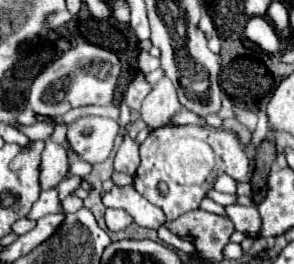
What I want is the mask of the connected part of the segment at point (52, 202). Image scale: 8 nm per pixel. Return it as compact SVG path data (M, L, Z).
M49 189L49 191L41 191L39 199L33 203L27 217L37 221L37 219L41 219L41 217L45 217L49 213L59 213L59 211L63 211L63 209L61 209L59 199L57 199L57 189Z

